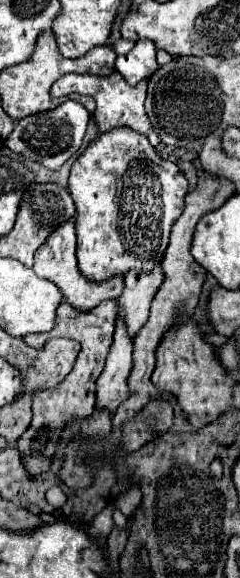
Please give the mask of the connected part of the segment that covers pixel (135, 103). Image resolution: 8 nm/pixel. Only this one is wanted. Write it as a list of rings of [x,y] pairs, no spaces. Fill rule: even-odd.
[[[117,71],[107,75],[107,77],[93,77],[93,75],[63,75],[59,77],[59,81],[51,87],[51,95],[69,95],[69,93],[81,93],[81,95],[91,95],[97,103],[97,109],[93,113],[97,125],[99,125],[99,131],[109,131],[113,127],[121,127],[121,125],[127,125],[131,127],[133,131],[137,133],[143,133],[149,137],[151,145],[157,147],[159,145],[159,135],[155,133],[155,129],[151,127],[151,121],[147,119],[147,113],[145,113],[145,95],[147,95],[147,81],[139,81],[135,87],[131,87],[123,75],[119,75]]]

